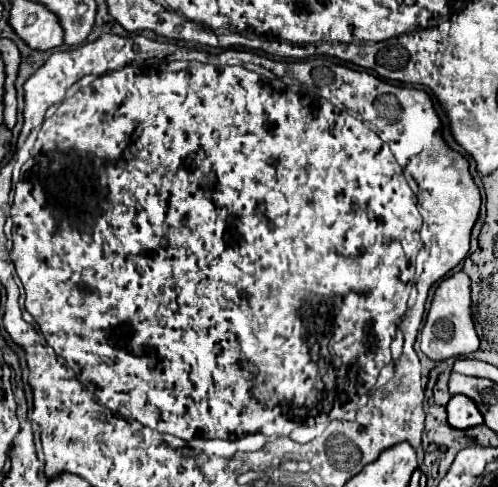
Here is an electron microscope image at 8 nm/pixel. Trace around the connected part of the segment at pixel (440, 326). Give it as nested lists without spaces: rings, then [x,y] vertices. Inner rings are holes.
[[[456,272],[442,280],[434,292],[432,306],[420,330],[420,350],[432,360],[448,360],[454,356],[472,354],[478,350],[478,346],[480,340],[470,318],[470,278],[464,272]]]

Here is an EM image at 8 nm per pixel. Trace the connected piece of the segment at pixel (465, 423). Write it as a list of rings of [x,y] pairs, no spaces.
[[[452,396],[446,406],[446,412],[448,424],[456,430],[468,430],[482,424],[482,414],[474,406],[474,402],[466,396]]]

